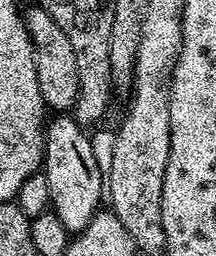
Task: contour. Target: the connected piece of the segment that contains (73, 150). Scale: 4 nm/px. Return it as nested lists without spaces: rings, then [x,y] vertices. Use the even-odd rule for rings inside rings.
[[[61,114],[53,119],[48,121],[43,132],[43,171],[47,186],[51,189],[51,210],[70,234],[76,234],[89,225],[93,213],[102,207],[107,180],[99,170],[99,162],[95,162],[86,129],[69,114]]]

